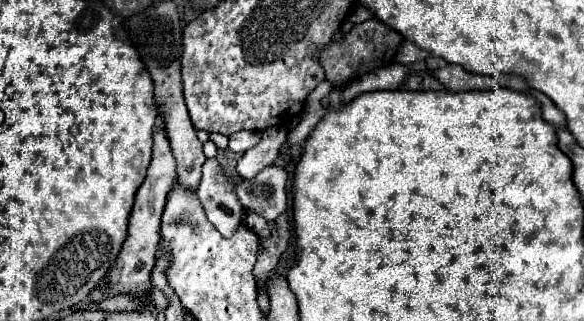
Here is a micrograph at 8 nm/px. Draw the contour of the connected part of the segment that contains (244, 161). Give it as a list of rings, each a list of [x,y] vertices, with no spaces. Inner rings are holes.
[[[273,127],[273,129],[265,129],[261,141],[243,153],[243,157],[237,163],[237,173],[243,179],[253,179],[263,167],[273,165],[277,155],[279,155],[279,147],[285,143],[287,133],[281,127]]]

